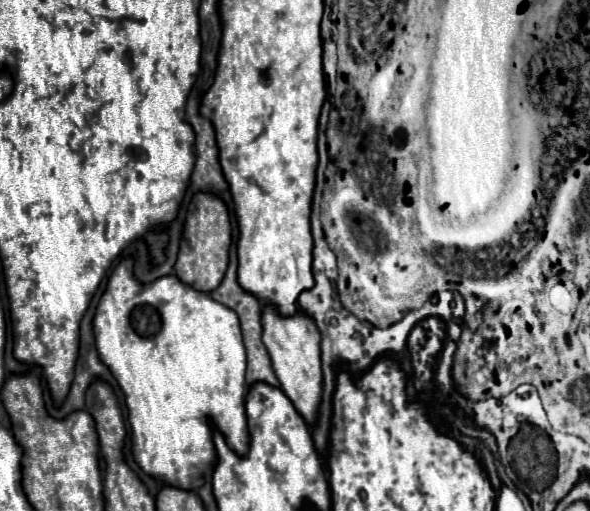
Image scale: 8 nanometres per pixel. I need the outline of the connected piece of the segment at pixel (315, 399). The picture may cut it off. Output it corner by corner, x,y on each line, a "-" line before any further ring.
263,307
263,343
271,353
271,363
275,375
281,383
283,393
291,399
297,413
311,427
315,425
315,413
319,413
321,391
323,391
323,373
321,373
321,335
311,317
303,311
297,311
293,317
279,317
273,307

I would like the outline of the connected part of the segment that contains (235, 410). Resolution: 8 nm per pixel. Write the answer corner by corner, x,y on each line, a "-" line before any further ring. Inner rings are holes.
121,261
111,273
107,289
95,309
93,335
99,359
109,367
111,375
125,393
129,425
133,429
131,453
145,475
155,477
161,485
197,491
205,485
205,477
217,465
213,445
215,429
227,437
227,445
239,457
247,455
247,355
235,311
213,301
207,293
199,293
183,285
175,275
161,277
151,285
139,285
133,277
133,263

